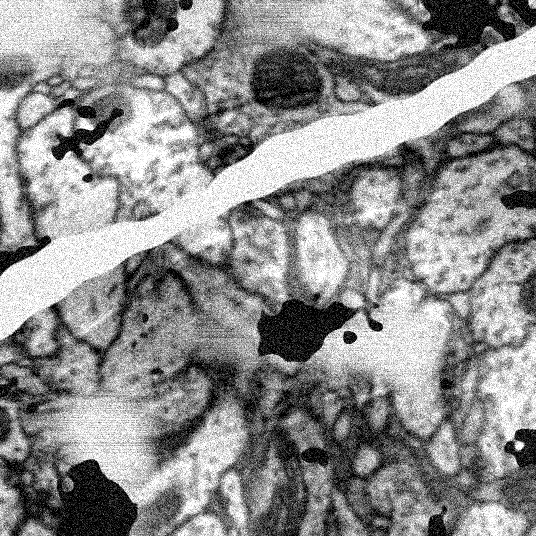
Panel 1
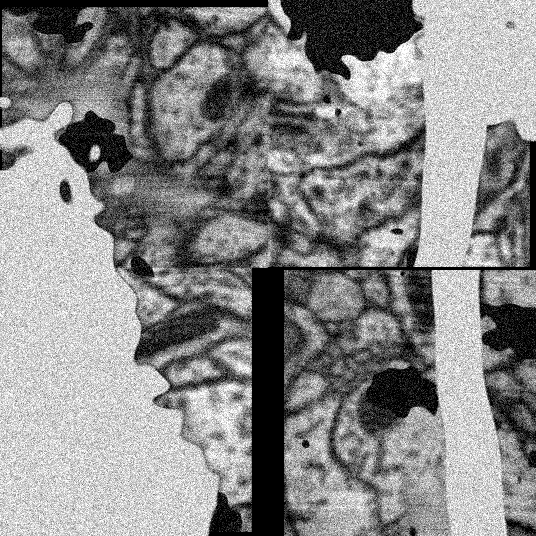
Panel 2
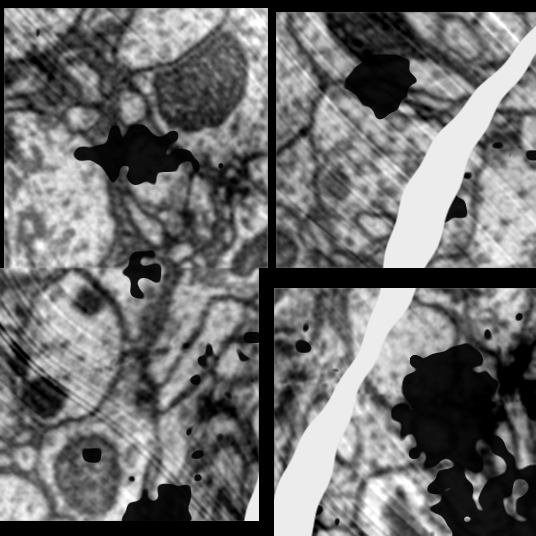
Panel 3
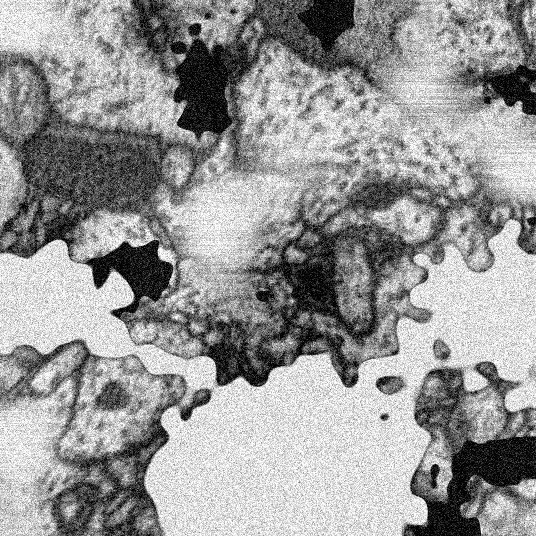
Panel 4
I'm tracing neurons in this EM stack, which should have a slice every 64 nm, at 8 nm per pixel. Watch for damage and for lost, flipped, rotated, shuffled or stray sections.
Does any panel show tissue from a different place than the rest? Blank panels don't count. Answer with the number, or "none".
4

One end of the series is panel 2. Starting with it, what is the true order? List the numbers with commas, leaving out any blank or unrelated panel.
2, 1, 3

